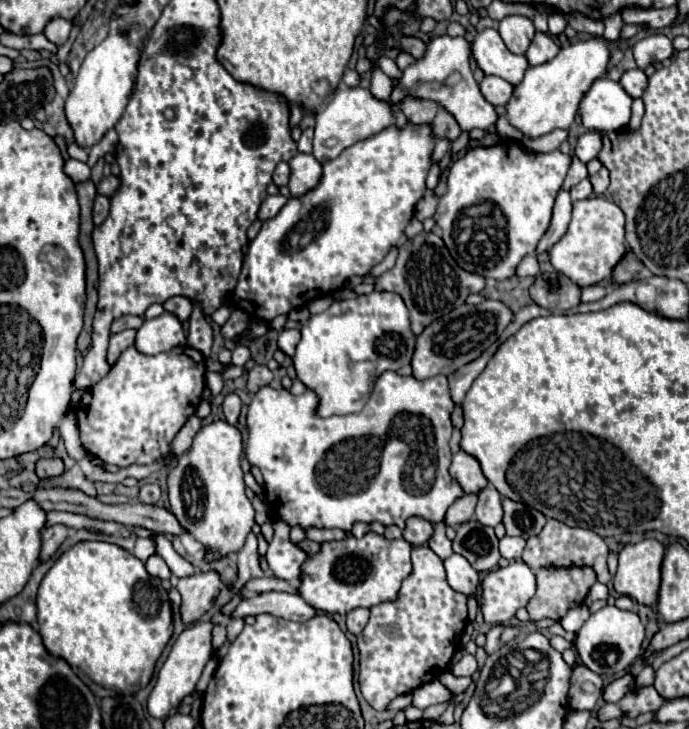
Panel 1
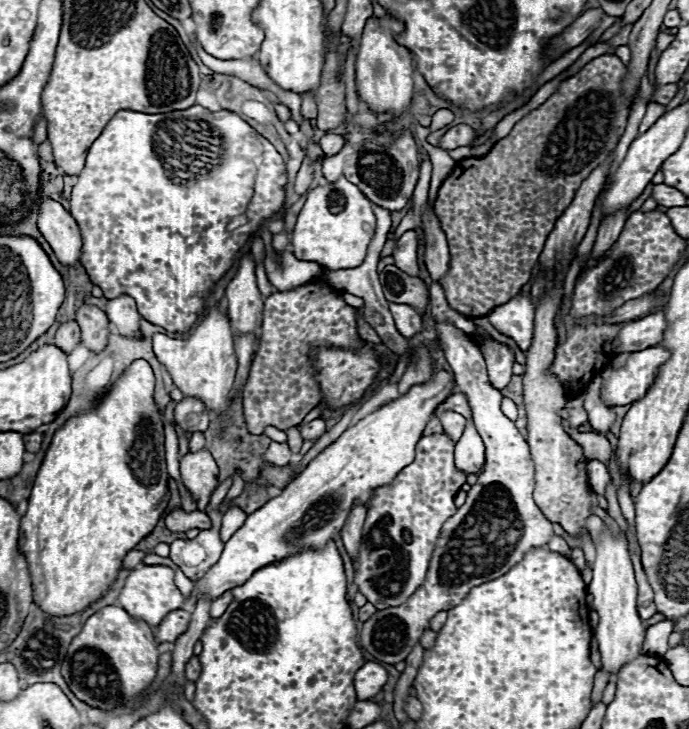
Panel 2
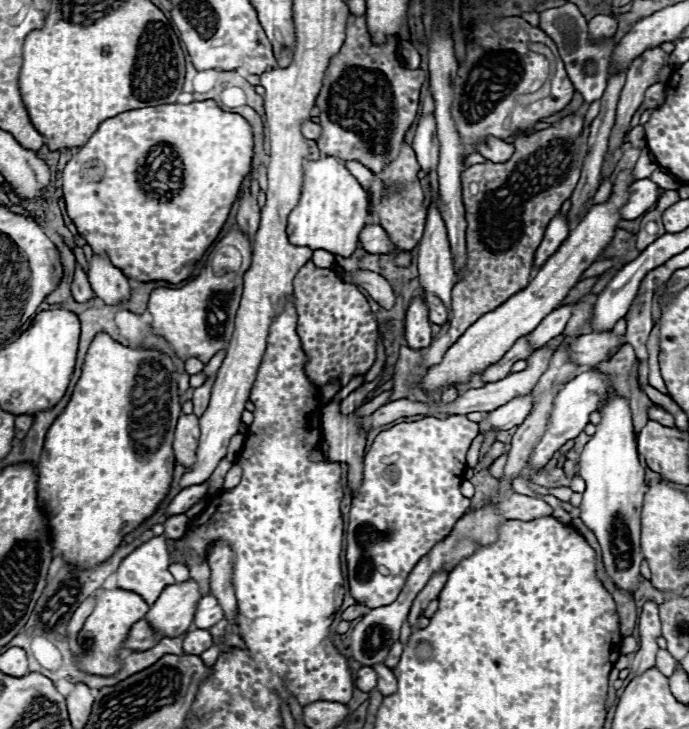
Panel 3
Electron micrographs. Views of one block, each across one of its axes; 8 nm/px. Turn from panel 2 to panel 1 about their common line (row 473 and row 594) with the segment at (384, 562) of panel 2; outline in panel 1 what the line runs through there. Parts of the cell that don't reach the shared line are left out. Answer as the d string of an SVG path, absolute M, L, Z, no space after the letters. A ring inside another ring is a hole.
M428 548L412 550L412 574L402 582L396 602L384 602L370 608L370 622L358 636L360 650L360 692L374 710L386 710L388 704L400 696L416 690L420 684L436 680L448 666L466 628L466 596L454 592L446 582L442 560Z

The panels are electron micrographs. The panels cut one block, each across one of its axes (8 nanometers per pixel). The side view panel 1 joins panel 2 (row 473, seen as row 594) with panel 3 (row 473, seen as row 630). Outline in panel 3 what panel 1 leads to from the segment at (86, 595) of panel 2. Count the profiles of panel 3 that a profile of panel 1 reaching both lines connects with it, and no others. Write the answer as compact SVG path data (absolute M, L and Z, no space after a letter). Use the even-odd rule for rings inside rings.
M106 332L94 336L82 376L68 406L50 426L38 462L38 500L50 516L54 556L64 556L78 568L92 568L112 556L124 534L154 514L172 482L172 438L180 412L178 382L174 390L174 362L168 354L154 348L122 346Z

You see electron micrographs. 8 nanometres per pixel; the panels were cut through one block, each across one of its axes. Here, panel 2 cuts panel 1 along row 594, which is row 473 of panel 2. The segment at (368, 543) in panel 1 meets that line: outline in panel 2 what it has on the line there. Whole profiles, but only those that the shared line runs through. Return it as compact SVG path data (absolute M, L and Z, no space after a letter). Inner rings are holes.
M438 370L436 374L430 376L428 382L414 384L406 394L392 400L390 404L384 404L380 410L362 418L356 426L348 428L334 444L330 444L326 450L322 450L282 490L280 496L272 498L268 504L264 504L262 508L258 508L256 512L252 512L246 518L244 526L226 542L220 560L214 566L210 566L210 570L200 580L194 582L194 588L188 596L188 600L198 602L200 596L208 596L208 598L222 596L226 590L232 590L232 588L244 584L256 570L260 570L272 562L278 562L294 552L300 552L304 548L322 548L330 538L334 540L336 534L342 530L354 500L368 506L372 490L378 486L390 484L394 480L394 476L414 460L414 448L416 448L418 440L422 438L422 430L424 430L426 422L432 418L432 412L438 408L438 404L442 404L452 394L454 386L456 386L454 374L446 372L446 370Z

